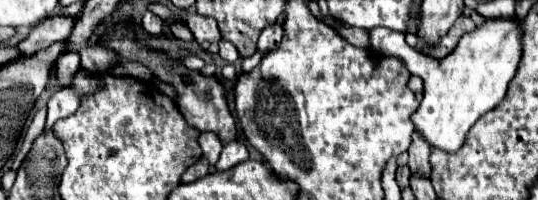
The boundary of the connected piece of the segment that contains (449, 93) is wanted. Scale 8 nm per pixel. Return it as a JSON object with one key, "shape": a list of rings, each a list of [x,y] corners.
{"shape":[[[487,19],[485,25],[477,27],[473,33],[461,37],[457,49],[445,59],[433,59],[415,47],[405,43],[405,35],[393,29],[371,29],[369,41],[375,53],[381,57],[395,57],[405,63],[411,75],[419,75],[425,81],[425,91],[419,109],[413,113],[411,121],[415,131],[435,149],[445,153],[457,153],[469,129],[479,117],[491,111],[507,91],[509,81],[517,71],[521,57],[521,31],[513,19]]]}

